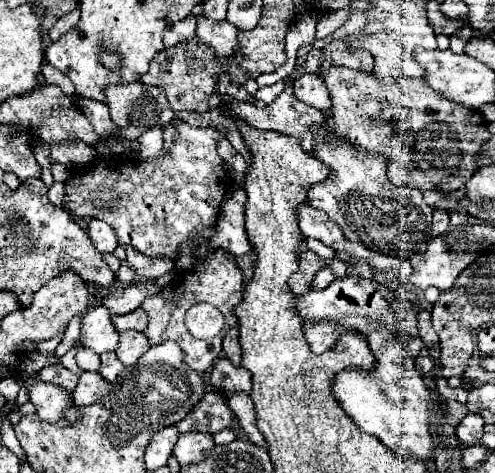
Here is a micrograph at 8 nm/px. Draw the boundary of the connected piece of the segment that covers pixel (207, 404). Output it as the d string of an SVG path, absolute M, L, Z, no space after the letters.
M208 392L192 412L180 422L176 422L178 432L206 432L214 434L232 426L232 410L226 404L226 398L218 392Z

